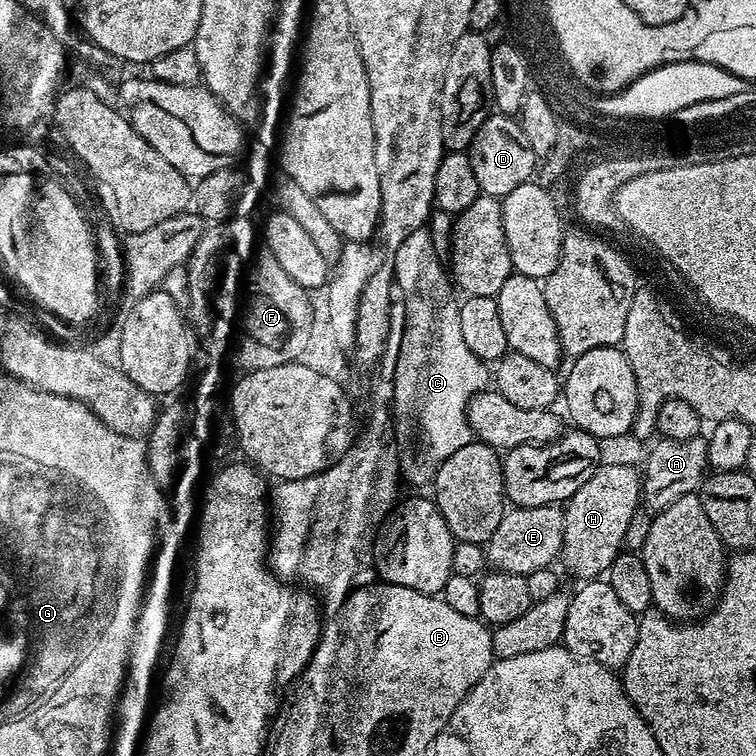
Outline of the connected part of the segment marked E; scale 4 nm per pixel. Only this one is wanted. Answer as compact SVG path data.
M547 504L546 506L538 506L537 508L518 508L509 507L505 511L502 522L498 522L498 530L494 530L494 534L488 539L486 545L486 560L495 571L509 572L510 574L518 574L526 576L534 570L542 570L549 567L553 562L552 559L561 555L564 546L564 508Z

